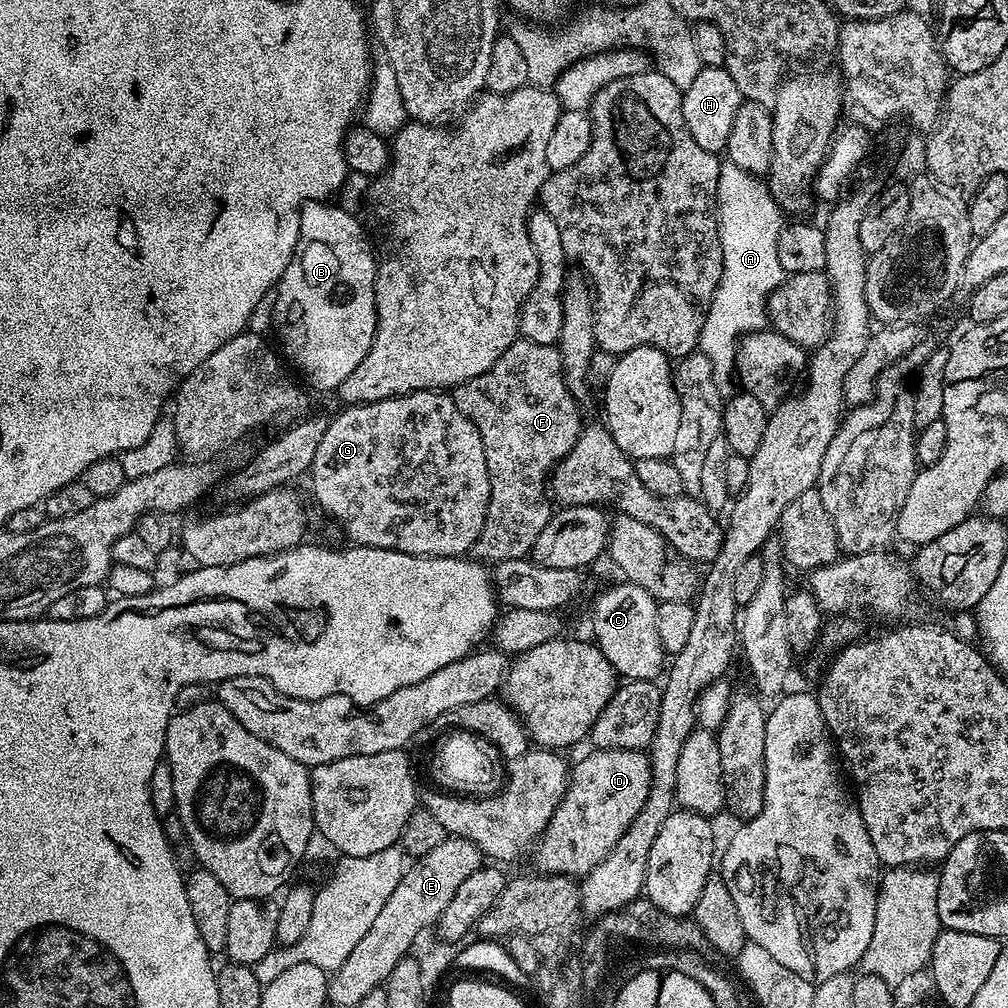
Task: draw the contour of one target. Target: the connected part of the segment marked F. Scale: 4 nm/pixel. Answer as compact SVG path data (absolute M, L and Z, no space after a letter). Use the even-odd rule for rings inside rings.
M517 338L504 351L502 358L486 370L486 374L478 374L478 378L456 385L450 395L458 410L474 422L486 450L486 470L490 470L490 506L486 510L486 522L482 522L482 534L478 534L471 555L492 566L498 562L525 559L531 553L534 542L538 542L538 534L546 530L546 522L550 522L554 514L546 481L558 461L570 454L582 427L577 397L572 395L568 383L564 381L560 349L555 344L539 344Z

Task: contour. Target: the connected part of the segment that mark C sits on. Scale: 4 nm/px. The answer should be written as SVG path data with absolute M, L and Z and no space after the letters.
M619 582L613 588L608 588L592 604L592 632L596 647L602 650L606 662L615 670L617 677L629 680L655 681L656 675L666 668L666 653L662 646L662 638L658 638L658 622L656 621L656 605L658 601L642 586Z

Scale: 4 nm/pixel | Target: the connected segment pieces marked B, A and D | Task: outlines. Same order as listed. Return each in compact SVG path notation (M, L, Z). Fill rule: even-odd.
M310 200L307 204L301 204L298 231L300 241L296 243L296 252L275 287L272 323L275 335L280 335L279 347L282 352L284 347L283 355L290 364L292 359L291 367L308 379L310 387L331 393L345 380L346 374L354 374L354 370L358 370L358 362L366 358L374 342L378 260L373 245L372 248L368 245L368 236L363 226L346 209L335 208L332 202Z
M724 162L720 166L716 187L716 221L720 223L724 265L716 296L710 302L710 310L706 314L706 322L702 326L698 350L703 356L710 358L710 367L714 370L714 386L718 386L720 396L727 398L735 396L738 391L738 381L735 377L736 347L740 345L740 338L759 329L765 323L766 308L761 302L767 301L773 290L779 284L783 284L786 279L782 262L778 262L778 234L786 223L786 216L780 203L773 198L767 183L761 177L742 170L742 166Z
M601 748L589 753L571 765L571 783L564 792L564 800L554 810L534 848L540 867L537 869L549 876L582 878L594 870L614 850L630 822L638 818L638 810L642 810L652 789L652 764L647 751Z

